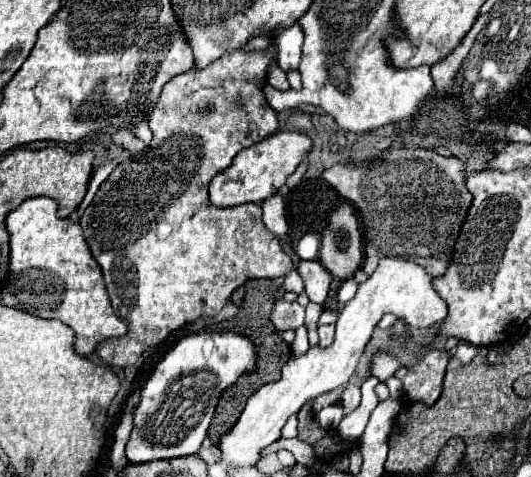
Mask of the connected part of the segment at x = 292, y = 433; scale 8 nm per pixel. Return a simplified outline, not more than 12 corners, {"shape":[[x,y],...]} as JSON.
{"shape":[[298,415],[290,416],[281,430],[283,438],[298,435]]}

